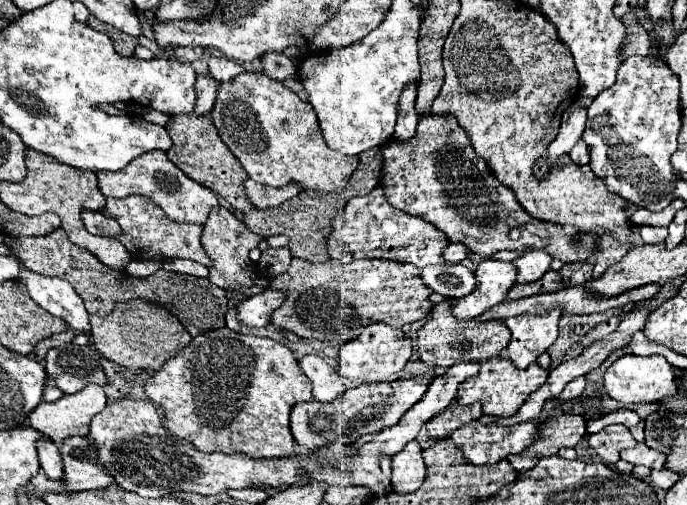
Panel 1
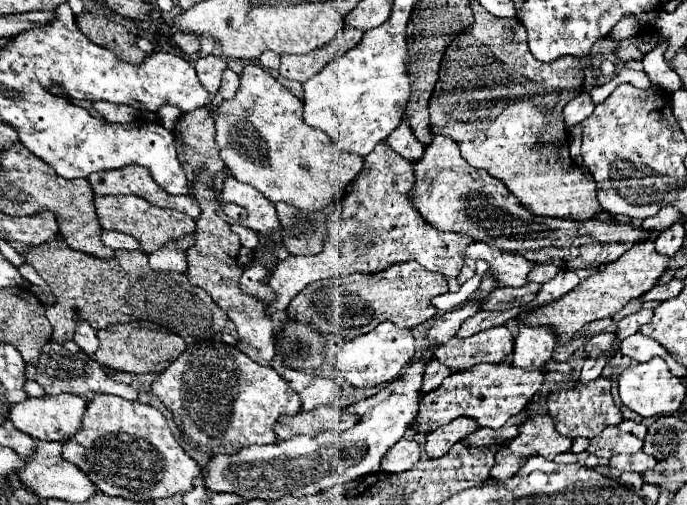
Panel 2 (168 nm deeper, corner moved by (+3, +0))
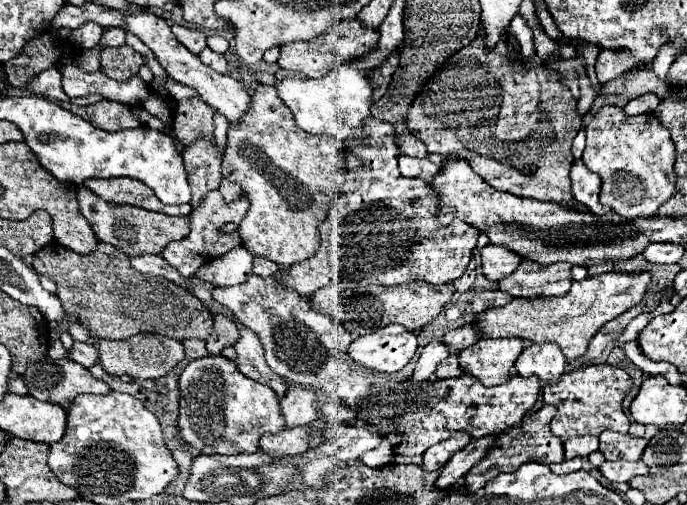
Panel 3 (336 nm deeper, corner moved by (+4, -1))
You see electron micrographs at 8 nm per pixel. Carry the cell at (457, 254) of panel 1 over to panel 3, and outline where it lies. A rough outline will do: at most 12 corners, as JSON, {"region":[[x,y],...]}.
{"region":[[494,244],[480,252],[482,272],[492,282],[522,262],[516,252]]}

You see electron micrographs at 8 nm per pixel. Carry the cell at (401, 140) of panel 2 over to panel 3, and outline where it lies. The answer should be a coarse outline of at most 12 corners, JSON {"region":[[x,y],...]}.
{"region":[[398,156],[400,172],[426,182],[438,172],[428,158]]}

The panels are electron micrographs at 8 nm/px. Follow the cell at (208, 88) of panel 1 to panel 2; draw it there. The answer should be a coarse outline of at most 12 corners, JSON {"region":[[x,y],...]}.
{"region":[[215,55],[199,57],[195,71],[201,85],[215,95],[227,61]]}

